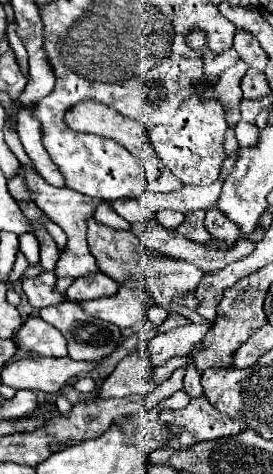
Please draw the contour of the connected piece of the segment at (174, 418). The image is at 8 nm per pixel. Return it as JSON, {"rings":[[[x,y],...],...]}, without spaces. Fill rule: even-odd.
{"rings":[[[197,397],[191,399],[185,409],[179,411],[161,411],[161,421],[171,421],[171,425],[179,425],[179,437],[169,441],[169,447],[187,449],[199,441],[211,441],[219,437],[231,437],[235,433],[245,431],[243,417],[227,417],[225,413],[217,411],[209,399]]]}

